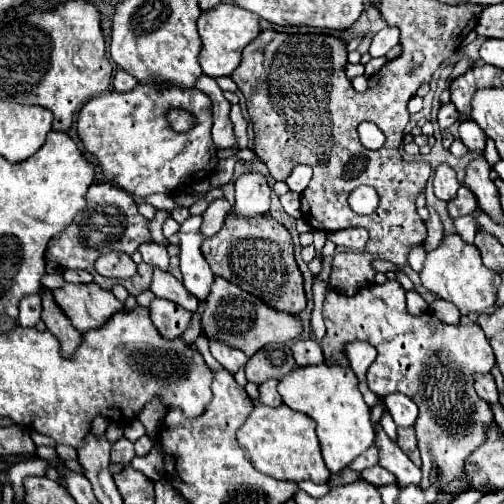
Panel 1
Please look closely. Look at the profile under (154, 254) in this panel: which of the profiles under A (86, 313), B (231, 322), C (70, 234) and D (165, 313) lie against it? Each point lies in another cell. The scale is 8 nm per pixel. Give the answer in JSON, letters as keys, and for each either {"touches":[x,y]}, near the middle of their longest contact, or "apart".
{"A":"apart","B":"apart","C":{"touches":[144,243]},"D":"apart"}

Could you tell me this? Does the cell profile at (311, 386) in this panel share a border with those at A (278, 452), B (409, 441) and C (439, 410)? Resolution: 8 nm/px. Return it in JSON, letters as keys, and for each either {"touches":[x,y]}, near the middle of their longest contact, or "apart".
{"A":{"touches":[315,433]},"B":"apart","C":{"touches":[336,364]}}

